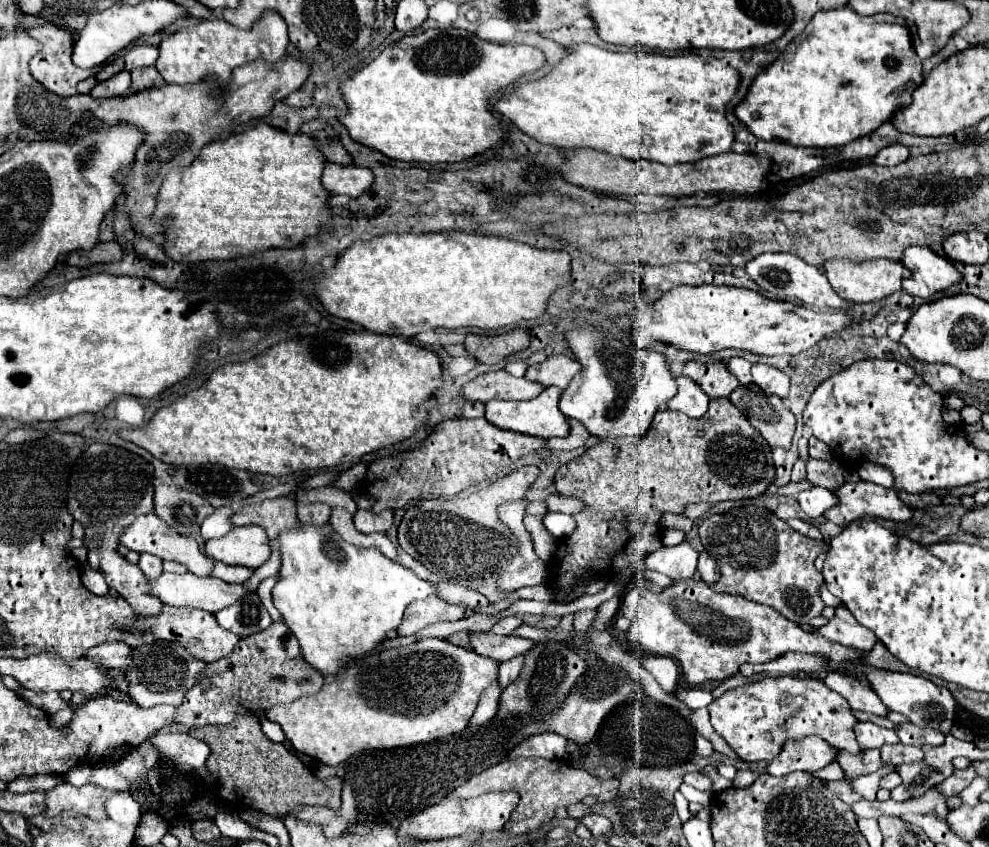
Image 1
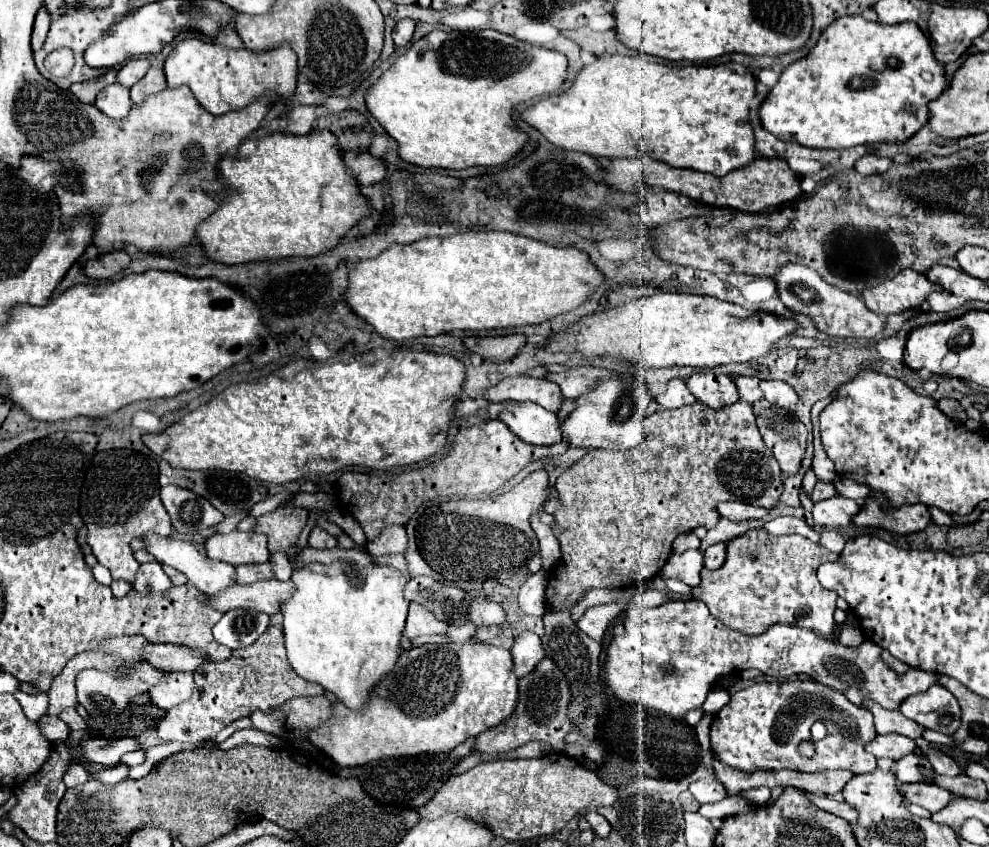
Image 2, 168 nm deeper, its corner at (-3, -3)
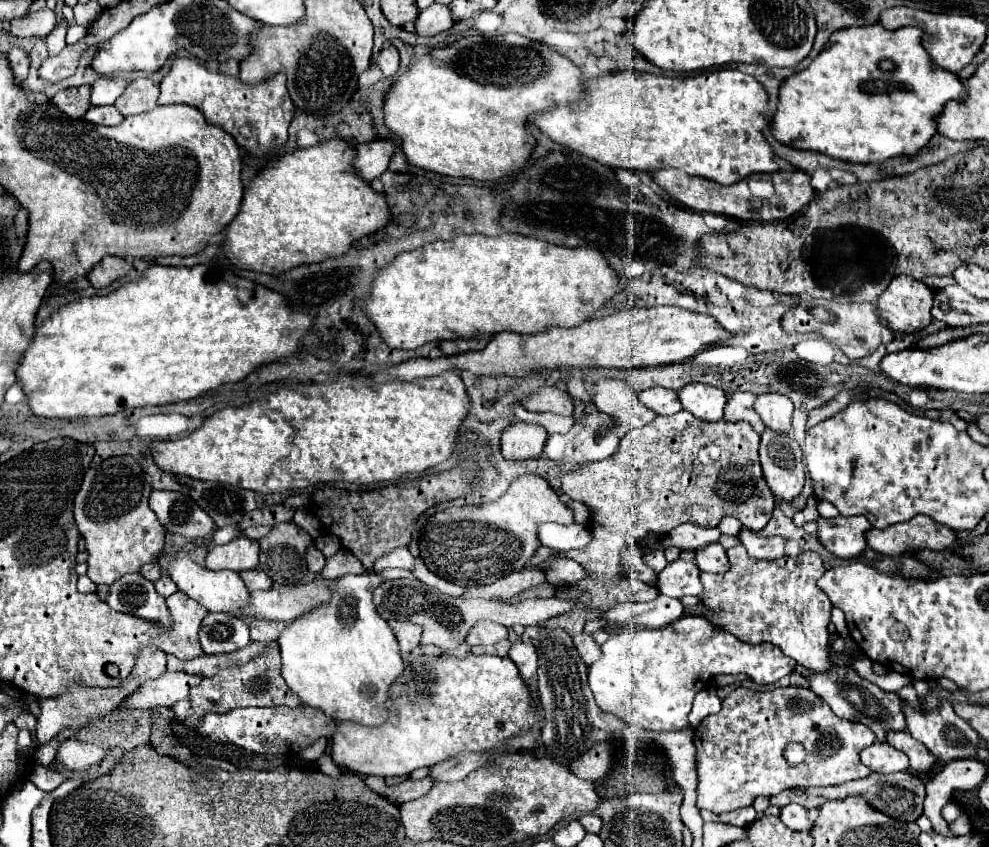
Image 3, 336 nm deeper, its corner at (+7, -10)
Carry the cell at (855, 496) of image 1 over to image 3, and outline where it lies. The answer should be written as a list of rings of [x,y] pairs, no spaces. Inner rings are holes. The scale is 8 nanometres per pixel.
[[[914,517],[908,525],[892,525],[888,529],[872,529],[872,533],[868,533],[868,545],[888,557],[920,549],[944,551],[954,541],[956,533],[930,517]]]

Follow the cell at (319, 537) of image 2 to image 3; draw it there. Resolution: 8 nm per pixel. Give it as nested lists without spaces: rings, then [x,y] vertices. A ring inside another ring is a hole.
[[[312,545],[312,547],[308,549],[308,553],[306,553],[306,563],[308,563],[308,571],[314,573],[314,575],[318,575],[318,573],[324,569],[326,559],[324,559],[324,555]]]

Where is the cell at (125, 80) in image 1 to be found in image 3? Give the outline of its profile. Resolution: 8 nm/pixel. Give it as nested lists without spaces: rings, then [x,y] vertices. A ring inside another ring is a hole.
[[[106,105],[106,107],[90,107],[84,115],[86,121],[90,123],[96,123],[96,125],[120,125],[124,121],[122,113],[112,105]]]

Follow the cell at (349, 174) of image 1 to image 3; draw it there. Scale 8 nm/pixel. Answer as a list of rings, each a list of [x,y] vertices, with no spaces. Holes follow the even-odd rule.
[[[374,139],[356,147],[358,157],[354,161],[354,167],[364,177],[364,181],[372,181],[388,169],[394,147],[396,143],[392,139]]]

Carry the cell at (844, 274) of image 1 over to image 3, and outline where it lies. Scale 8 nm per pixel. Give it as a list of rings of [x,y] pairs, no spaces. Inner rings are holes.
[[[900,275],[878,297],[876,305],[880,309],[880,317],[882,317],[884,325],[888,325],[888,329],[900,331],[900,333],[918,333],[932,323],[932,315],[930,315],[932,301],[934,301],[934,291],[928,285],[924,285],[922,281],[916,281],[908,275]]]

